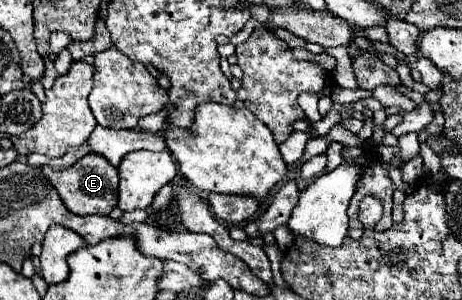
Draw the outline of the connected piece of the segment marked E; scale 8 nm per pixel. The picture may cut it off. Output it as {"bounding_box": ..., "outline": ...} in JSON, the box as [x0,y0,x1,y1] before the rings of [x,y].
{"bounding_box":[48,154,118,216],"outline":[[[86,154],[66,170],[50,172],[48,182],[60,194],[64,206],[74,214],[102,214],[110,216],[112,208],[118,206],[118,170],[112,168],[102,156]]]}

